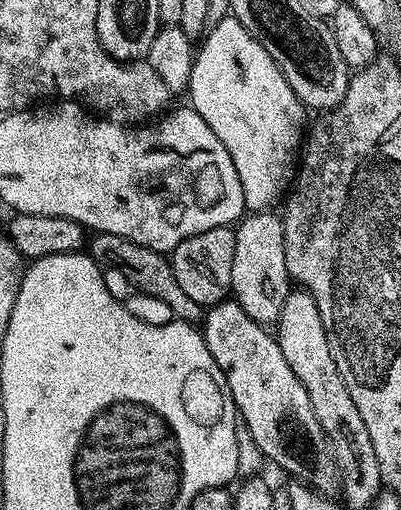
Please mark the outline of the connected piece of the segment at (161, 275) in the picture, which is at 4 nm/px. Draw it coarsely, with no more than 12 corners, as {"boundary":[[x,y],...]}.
{"boundary":[[96,233],[93,261],[109,261],[134,288],[179,320],[201,320],[169,258],[118,235]]}

